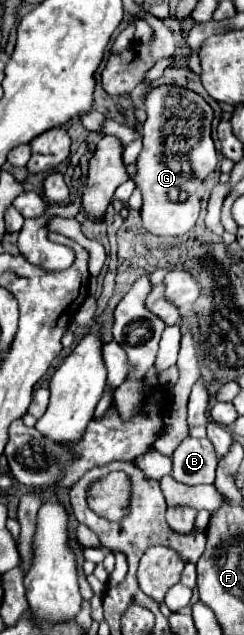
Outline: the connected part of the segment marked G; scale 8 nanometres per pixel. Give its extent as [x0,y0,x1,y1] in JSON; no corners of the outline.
[136,86,218,236]

